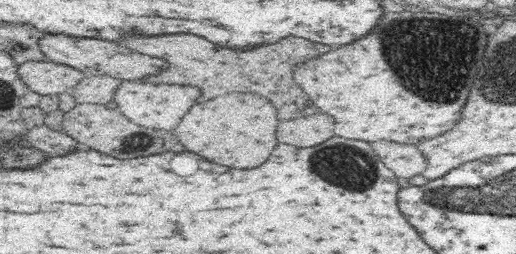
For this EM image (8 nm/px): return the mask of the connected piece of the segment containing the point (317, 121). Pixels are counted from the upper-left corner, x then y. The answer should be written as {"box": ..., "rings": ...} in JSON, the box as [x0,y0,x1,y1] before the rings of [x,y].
{"box":[277,114,335,148],"rings":[[[311,114],[297,120],[287,120],[277,128],[277,140],[295,148],[311,148],[327,142],[333,136],[335,122],[327,114]]]}

